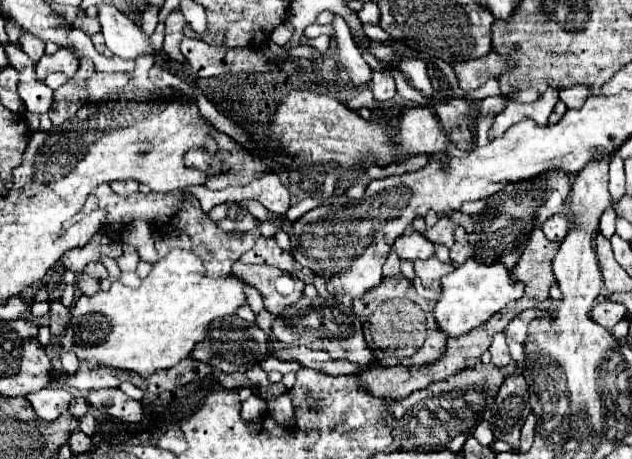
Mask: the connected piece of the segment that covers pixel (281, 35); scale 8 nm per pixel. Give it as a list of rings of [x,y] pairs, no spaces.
[[[283,22],[283,24],[279,24],[279,26],[273,30],[273,34],[271,34],[271,40],[273,40],[275,44],[283,46],[283,44],[287,44],[287,40],[289,40],[289,34],[293,34],[293,26],[291,26],[289,22]]]

